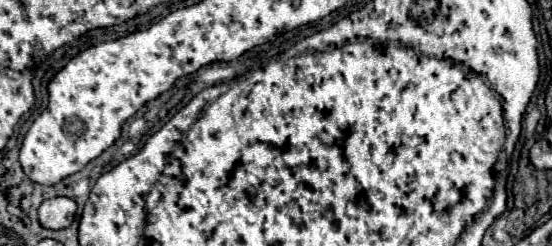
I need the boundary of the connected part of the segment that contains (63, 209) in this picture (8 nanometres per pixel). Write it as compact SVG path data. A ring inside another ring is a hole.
M49 198L39 206L39 222L49 230L63 230L71 226L75 218L75 200L71 198Z

